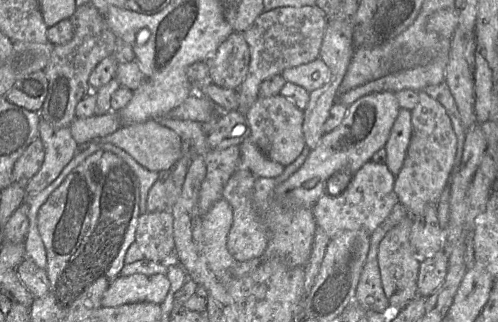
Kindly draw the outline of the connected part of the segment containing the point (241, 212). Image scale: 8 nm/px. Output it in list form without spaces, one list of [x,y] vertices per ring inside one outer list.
[[[236,170],[222,191],[222,198],[232,209],[232,225],[227,235],[226,248],[237,261],[243,262],[261,256],[268,244],[268,234],[253,208],[253,189],[256,177],[250,171]]]

